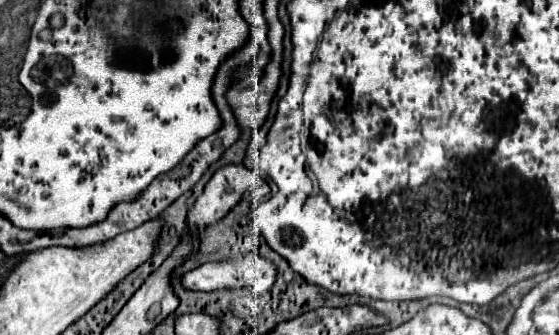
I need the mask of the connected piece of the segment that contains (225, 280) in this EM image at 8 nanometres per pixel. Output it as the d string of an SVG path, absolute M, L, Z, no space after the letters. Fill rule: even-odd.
M257 253L221 263L203 263L181 277L181 285L193 291L215 291L219 287L259 289L259 295L275 283L275 265Z

